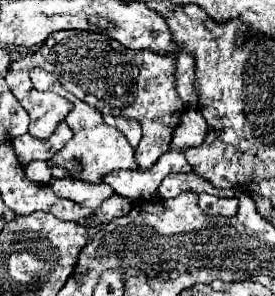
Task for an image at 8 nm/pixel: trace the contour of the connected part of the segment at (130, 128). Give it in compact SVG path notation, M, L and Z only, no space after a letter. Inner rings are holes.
M107 115L107 117L103 117L103 119L105 119L107 125L117 127L117 129L127 137L127 141L129 141L133 147L139 145L139 139L141 139L141 125L139 125L139 121L127 119L127 117L113 117L113 115Z

